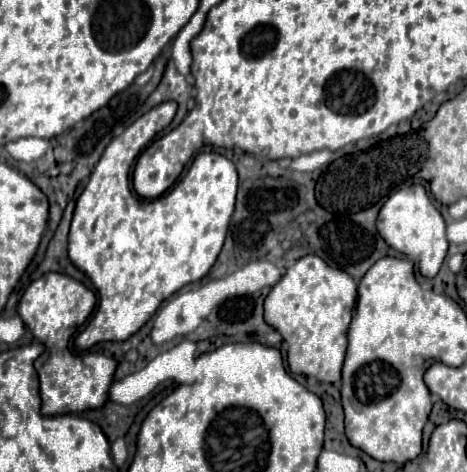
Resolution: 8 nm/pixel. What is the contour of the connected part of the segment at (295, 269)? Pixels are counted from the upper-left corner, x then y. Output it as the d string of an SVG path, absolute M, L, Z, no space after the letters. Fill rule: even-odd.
M306 255L288 267L264 303L266 323L288 343L290 371L316 377L322 383L338 383L346 353L346 333L356 305L354 279L340 269L328 267L318 255Z

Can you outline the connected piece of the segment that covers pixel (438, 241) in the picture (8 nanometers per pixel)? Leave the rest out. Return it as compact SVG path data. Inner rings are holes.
M413 183L392 192L388 196L388 201L380 209L376 227L382 235L382 239L392 249L404 253L408 259L412 259L420 267L420 273L424 277L436 277L436 273L440 271L442 261L448 253L446 223L444 223L440 211L432 205L422 184Z

